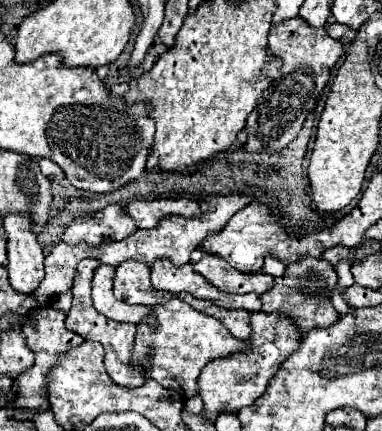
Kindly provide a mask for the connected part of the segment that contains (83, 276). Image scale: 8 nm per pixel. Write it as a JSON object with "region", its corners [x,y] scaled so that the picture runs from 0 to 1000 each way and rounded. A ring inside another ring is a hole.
{"region":[[[251,601],[209,606],[204,633],[199,633],[199,647],[194,647],[194,666],[188,666],[194,698],[188,698],[188,717],[178,722],[178,735],[173,735],[173,759],[199,768],[204,777],[215,777],[220,787],[262,791],[272,800],[272,810],[277,810],[272,847],[277,847],[277,861],[293,875],[293,884],[304,893],[356,903],[356,898],[377,893],[377,884],[382,884],[382,861],[346,847],[346,800],[351,800],[351,782],[356,782],[356,754],[351,749],[293,749],[283,735],[262,731],[246,717],[241,694],[236,694],[236,652],[246,643],[251,619],[257,619]],[[335,842],[340,842],[340,852],[335,852]]]}

